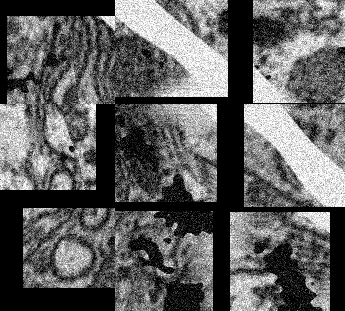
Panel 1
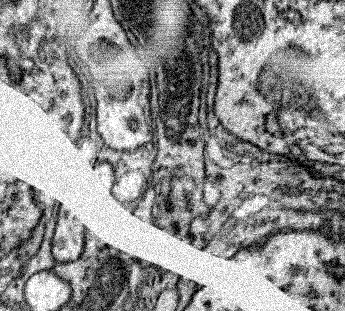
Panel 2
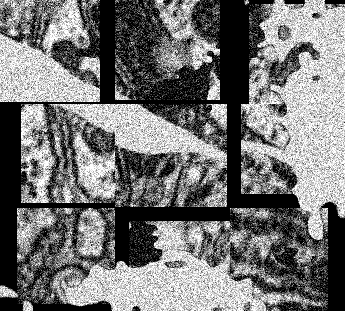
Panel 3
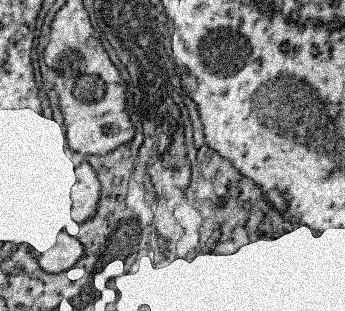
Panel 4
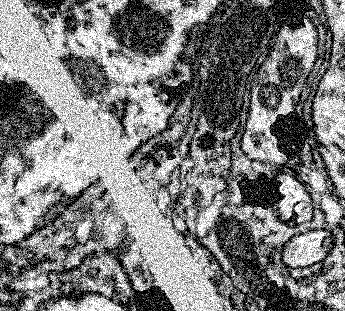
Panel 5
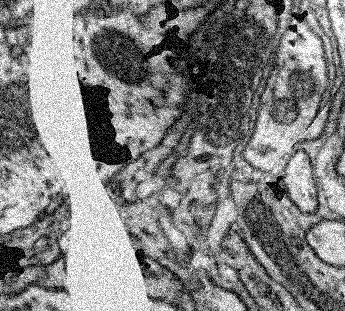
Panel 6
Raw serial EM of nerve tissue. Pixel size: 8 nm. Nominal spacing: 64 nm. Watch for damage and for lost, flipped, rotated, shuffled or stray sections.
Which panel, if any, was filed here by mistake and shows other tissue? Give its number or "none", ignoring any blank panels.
none

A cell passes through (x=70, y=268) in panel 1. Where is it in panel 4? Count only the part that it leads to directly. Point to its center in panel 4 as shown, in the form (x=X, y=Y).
(x=55, y=252)

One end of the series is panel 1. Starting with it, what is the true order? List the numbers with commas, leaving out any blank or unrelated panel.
1, 2, 3, 4, 6, 5

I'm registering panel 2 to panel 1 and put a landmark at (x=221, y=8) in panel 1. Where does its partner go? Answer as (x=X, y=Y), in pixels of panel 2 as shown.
(x=240, y=4)

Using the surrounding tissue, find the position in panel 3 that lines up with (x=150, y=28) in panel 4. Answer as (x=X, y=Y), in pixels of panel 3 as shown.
(x=141, y=40)

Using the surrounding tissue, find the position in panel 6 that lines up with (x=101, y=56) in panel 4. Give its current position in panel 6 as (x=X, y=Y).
(x=270, y=82)

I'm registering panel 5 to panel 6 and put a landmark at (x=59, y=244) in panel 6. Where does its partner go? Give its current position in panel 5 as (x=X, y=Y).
(x=72, y=244)

